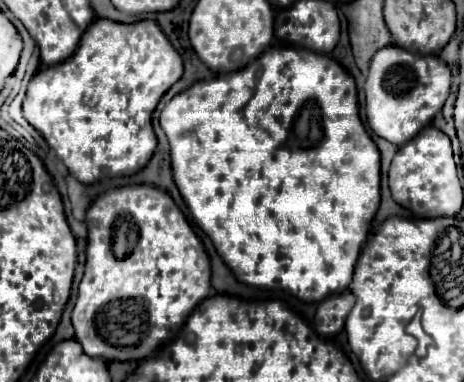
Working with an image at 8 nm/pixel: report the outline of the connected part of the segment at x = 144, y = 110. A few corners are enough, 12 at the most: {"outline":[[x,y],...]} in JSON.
{"outline":[[97,18],[23,116],[81,184],[133,174],[181,78],[157,22]]}

